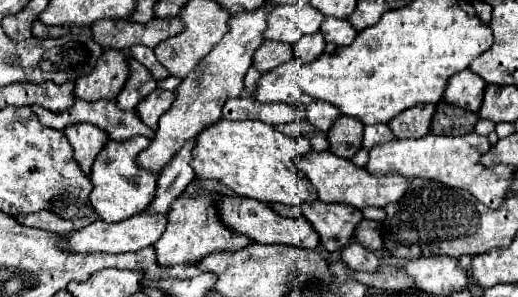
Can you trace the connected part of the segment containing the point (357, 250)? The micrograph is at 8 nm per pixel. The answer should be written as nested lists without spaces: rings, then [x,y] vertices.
[[[351,242],[347,244],[343,250],[341,250],[341,260],[351,268],[351,270],[365,270],[365,272],[371,272],[379,266],[379,260],[377,256],[363,248],[361,244],[357,242]]]

